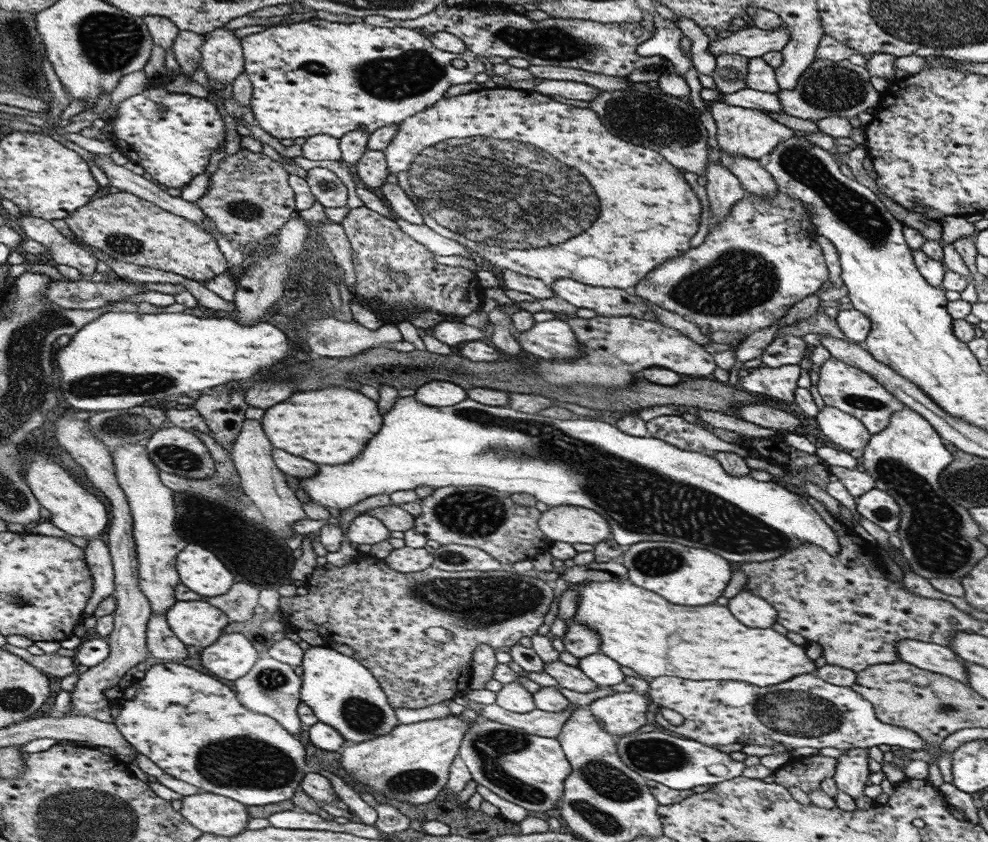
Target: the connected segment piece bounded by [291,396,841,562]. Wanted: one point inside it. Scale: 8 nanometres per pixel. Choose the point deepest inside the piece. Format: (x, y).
(651, 490)

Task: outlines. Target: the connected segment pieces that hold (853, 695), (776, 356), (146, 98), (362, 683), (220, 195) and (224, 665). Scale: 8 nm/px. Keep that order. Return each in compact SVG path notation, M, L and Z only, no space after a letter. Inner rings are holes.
M806 672L802 676L796 676L788 682L758 688L746 682L736 682L736 680L684 680L684 678L670 678L670 676L660 676L660 678L649 680L649 695L653 704L660 708L671 708L684 716L684 722L679 726L672 725L662 717L656 710L654 720L657 728L677 732L686 739L697 740L709 747L722 746L723 744L758 744L758 746L772 746L780 743L787 747L802 748L840 748L848 750L852 747L863 749L872 748L887 744L888 746L900 746L910 748L913 751L926 750L928 745L934 749L934 745L928 744L915 732L907 728L900 728L894 724L884 724L875 715L872 703L868 702L860 693L854 692L851 687L836 686L828 681L822 680L815 673Z
M785 335L775 340L762 352L763 367L780 368L786 364L799 365L806 356L808 344L798 336Z
M167 72L164 78L148 82L140 94L121 100L116 107L116 114L108 120L108 123L112 124L113 128L112 141L124 156L127 156L134 164L142 166L145 172L149 172L160 184L168 188L181 189L193 179L193 176L198 176L206 170L206 164L214 150L225 147L226 126L216 107L216 101L210 102L205 98L168 91L164 87L168 76ZM194 140L204 146L192 146Z
M329 645L311 646L303 651L300 670L303 702L312 708L320 722L335 728L347 744L378 739L400 725L387 693L370 668L364 668L360 661L332 650Z
M240 146L234 155L226 155L226 159L219 162L219 167L211 173L209 191L195 203L236 246L274 237L297 211L289 175L278 161Z
M223 633L214 644L205 647L200 652L200 660L203 666L218 678L237 681L238 679L242 679L255 666L258 661L258 652L254 650L254 646L244 638L242 633Z

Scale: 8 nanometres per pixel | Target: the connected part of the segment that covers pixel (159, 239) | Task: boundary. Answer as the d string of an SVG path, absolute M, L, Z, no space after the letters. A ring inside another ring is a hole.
M119 191L112 194L108 192L104 197L92 198L90 203L68 215L65 221L78 239L99 248L116 260L176 273L195 281L208 281L226 272L226 266L228 266L214 236L204 232L199 224L186 220L182 216L176 216L175 213L168 212L167 209L160 208L159 205L136 196L135 193Z

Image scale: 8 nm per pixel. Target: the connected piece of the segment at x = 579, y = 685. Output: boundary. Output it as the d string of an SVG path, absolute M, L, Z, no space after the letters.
M560 659L551 663L544 663L543 672L555 678L562 688L582 693L589 693L598 688L596 681L592 680L582 669L560 662Z

